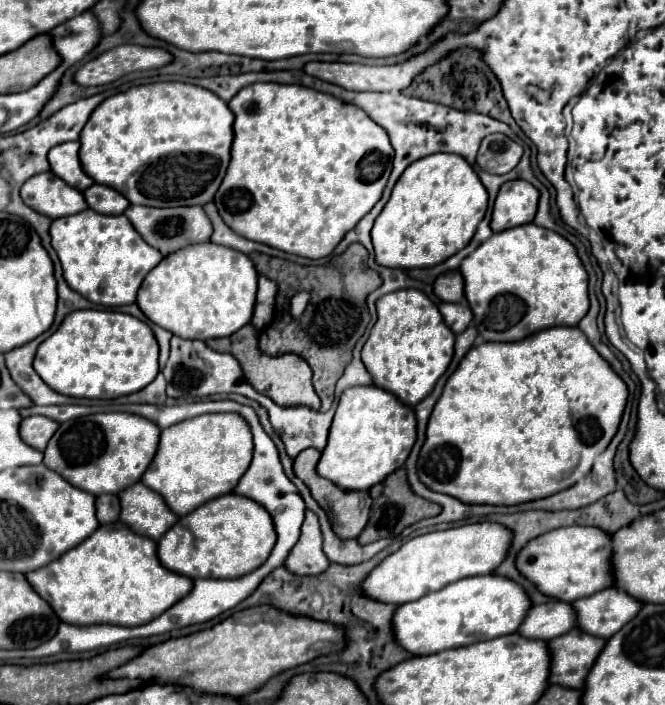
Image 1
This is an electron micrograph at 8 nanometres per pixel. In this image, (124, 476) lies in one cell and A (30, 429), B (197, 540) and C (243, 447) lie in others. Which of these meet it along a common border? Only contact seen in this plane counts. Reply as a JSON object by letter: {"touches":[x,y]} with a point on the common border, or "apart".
{"A":{"touches":[51,437]},"B":"apart","C":{"touches":[153,457]}}

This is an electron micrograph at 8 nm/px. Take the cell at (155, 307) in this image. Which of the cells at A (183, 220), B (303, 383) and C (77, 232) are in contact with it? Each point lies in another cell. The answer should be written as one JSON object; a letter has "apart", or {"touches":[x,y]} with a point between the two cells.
{"A":{"touches":[186,246]},"B":{"touches":[228,334]},"C":{"touches":[145,277]}}

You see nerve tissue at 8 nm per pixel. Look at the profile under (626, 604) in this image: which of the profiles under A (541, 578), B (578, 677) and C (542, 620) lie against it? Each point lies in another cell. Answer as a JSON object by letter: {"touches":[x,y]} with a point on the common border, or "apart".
{"A":{"touches":[593,594]},"B":{"touches":[591,634]},"C":{"touches":[576,614]}}

